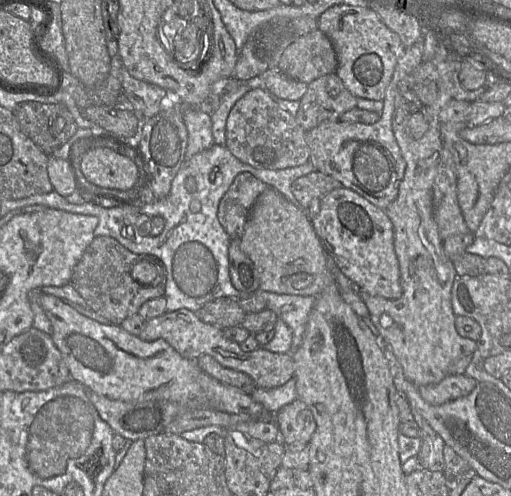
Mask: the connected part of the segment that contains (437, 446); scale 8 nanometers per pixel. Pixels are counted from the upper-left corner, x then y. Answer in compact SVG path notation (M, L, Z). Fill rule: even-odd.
M411 409L415 422L422 428L421 432L425 432L428 439L425 439L418 458L421 461L421 468L431 471L444 470L443 449L445 443L443 439L434 431L434 429L424 421L424 418L417 410Z

